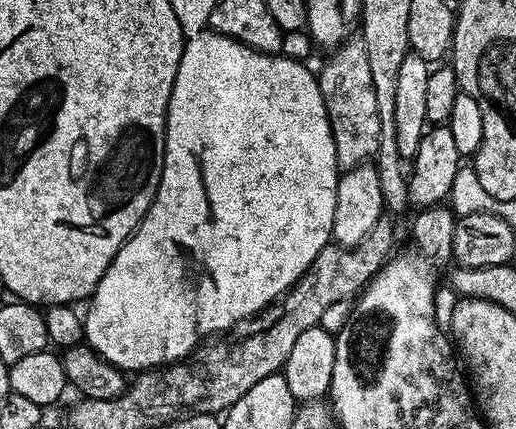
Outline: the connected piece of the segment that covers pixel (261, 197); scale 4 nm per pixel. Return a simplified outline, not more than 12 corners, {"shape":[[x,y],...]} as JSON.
{"shape":[[184,41],[147,215],[90,299],[124,372],[332,241],[310,65]]}

